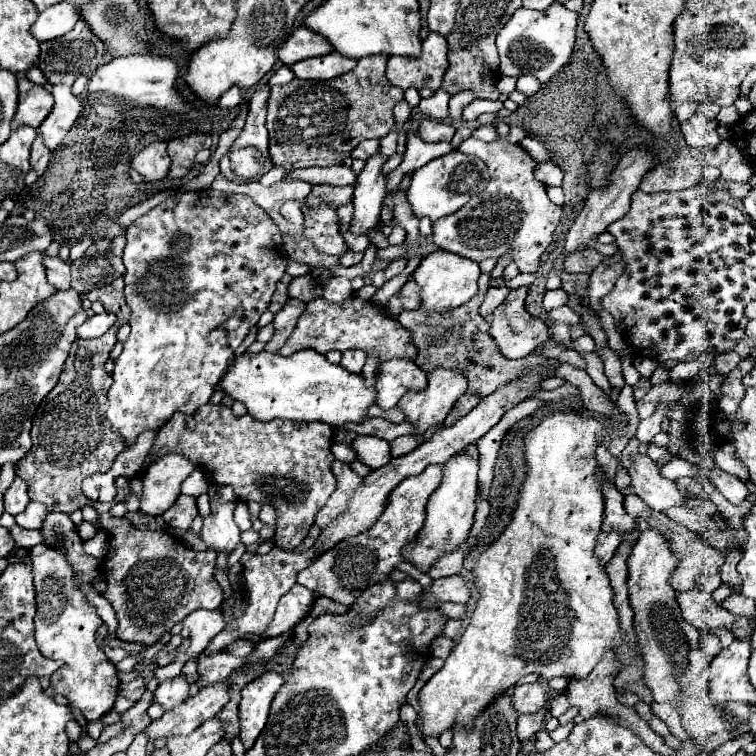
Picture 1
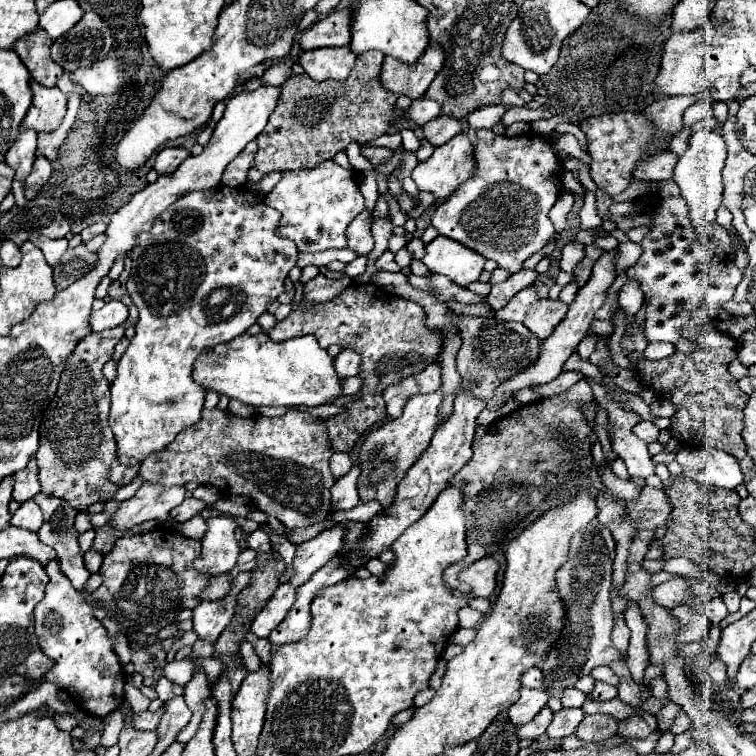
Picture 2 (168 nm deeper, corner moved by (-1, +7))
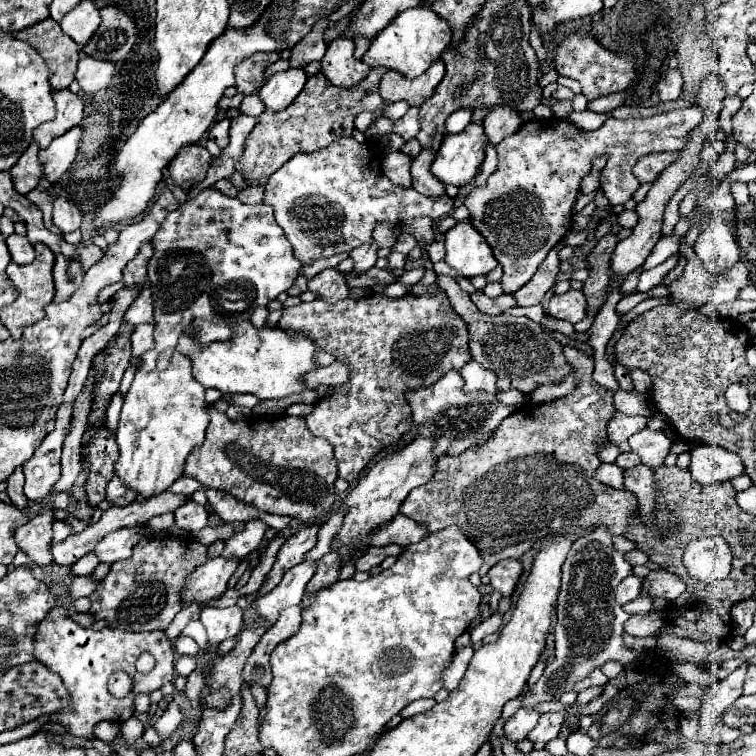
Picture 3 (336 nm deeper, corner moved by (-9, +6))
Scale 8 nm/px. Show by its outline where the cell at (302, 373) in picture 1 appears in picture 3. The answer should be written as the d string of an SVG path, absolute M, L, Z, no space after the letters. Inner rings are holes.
M251 321L233 325L233 333L227 341L207 345L201 345L193 331L187 331L179 339L177 349L191 359L193 377L203 387L213 387L221 393L251 393L257 399L283 399L307 389L301 383L301 375L315 369L313 353L317 351L315 343L303 335L291 339L283 329L255 329Z

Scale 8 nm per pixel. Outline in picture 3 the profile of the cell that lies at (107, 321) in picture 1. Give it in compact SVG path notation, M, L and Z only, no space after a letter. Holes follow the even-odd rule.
M143 287L139 297L133 301L133 305L125 311L123 321L131 323L131 325L139 325L139 323L151 323L153 321L153 299L151 299L151 289Z

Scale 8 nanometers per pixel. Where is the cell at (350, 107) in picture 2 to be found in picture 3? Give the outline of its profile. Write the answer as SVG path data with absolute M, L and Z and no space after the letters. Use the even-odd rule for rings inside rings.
M383 67L371 69L367 79L363 79L353 89L331 85L331 81L323 77L323 73L309 77L303 91L285 111L279 113L265 111L259 117L259 123L245 139L245 147L239 161L235 163L235 169L245 177L249 185L267 185L269 175L275 173L299 151L313 153L331 145L333 141L339 141L341 137L351 137L353 121L359 111L381 111L385 107L385 101L379 95L379 81L385 71L387 69Z

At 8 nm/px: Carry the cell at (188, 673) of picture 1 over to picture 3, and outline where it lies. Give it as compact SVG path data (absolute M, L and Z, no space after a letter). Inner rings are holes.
M172 701L163 715L159 717L154 725L162 738L168 738L176 730L182 720L182 714L178 705Z

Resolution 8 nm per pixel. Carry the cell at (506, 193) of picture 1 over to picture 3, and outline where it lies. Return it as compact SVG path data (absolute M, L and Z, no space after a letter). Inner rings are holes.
M693 105L689 109L675 109L675 111L663 111L645 119L607 119L599 129L595 131L583 131L575 127L571 121L561 119L535 119L521 125L517 133L503 139L497 145L499 153L499 169L487 179L485 187L473 189L473 193L467 195L465 205L469 207L469 217L473 225L479 229L479 233L487 239L487 243L493 249L495 259L503 267L501 285L505 293L515 293L521 289L537 271L537 267L543 263L547 253L567 235L567 227L563 223L573 223L571 213L575 205L575 197L579 193L581 179L589 173L591 161L599 155L605 155L607 162L600 174L603 175L603 191L607 193L607 199L611 205L625 203L631 199L631 195L639 189L639 181L631 175L633 165L639 157L649 153L661 153L661 151L679 151L685 145L685 135L697 127L703 119L703 111Z

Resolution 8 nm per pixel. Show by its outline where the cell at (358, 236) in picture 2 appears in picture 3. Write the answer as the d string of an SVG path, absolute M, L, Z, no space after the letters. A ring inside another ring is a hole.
M367 243L367 245L361 245L361 247L353 249L349 253L349 257L355 263L353 271L355 273L365 273L367 269L371 269L377 263L377 249L379 249L377 243Z

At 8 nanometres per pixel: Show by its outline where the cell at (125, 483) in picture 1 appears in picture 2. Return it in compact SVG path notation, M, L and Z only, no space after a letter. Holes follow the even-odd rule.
M131 260L125 262L125 270L115 282L111 282L107 290L107 296L111 300L119 300L128 306L127 321L121 326L103 332L91 332L89 336L85 336L85 340L81 340L75 346L71 358L65 364L57 394L47 406L39 426L41 446L35 454L35 460L39 466L37 476L39 476L41 492L47 496L67 500L79 512L87 510L95 502L111 500L111 496L119 490L117 484L109 482L109 466L117 458L117 452L115 452L115 438L113 438L115 434L111 432L107 422L109 382L103 376L101 368L107 360L111 360L113 348L123 338L126 327L134 326L138 320L139 312L125 290L129 268L131 268Z

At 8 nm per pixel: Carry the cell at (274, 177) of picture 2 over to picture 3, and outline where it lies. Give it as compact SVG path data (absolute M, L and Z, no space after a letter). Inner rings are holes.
M251 185L251 187L247 187L247 189L241 189L237 197L239 197L241 201L247 201L247 203L261 203L263 191L265 191L263 187L253 187L253 185Z

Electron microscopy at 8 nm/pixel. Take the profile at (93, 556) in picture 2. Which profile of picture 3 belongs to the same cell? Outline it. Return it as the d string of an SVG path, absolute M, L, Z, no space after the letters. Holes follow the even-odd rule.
M75 577L69 585L69 595L71 597L89 597L95 591L97 583L91 577Z

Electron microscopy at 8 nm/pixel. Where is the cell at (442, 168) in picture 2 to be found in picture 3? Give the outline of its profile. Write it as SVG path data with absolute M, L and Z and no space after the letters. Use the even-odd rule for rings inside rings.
M469 123L461 133L455 133L455 135L445 135L443 143L441 143L441 149L431 165L431 173L445 185L457 185L457 187L463 187L467 185L469 181L475 179L483 159L485 159L485 145L489 143L485 131L483 131L483 125L477 125L477 123Z

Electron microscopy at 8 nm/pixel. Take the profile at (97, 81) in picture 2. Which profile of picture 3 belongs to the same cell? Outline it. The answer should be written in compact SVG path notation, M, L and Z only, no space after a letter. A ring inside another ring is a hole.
M81 55L75 77L85 93L97 93L99 89L103 89L111 83L115 69L116 67L111 61L101 61L101 59Z

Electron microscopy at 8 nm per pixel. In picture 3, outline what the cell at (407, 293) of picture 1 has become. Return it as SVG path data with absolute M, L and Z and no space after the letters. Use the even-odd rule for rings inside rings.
M475 291L471 295L471 299L479 307L479 311L487 313L487 315L501 315L503 311L507 311L511 307L517 307L517 301L515 301L513 295L499 295L495 299L489 299L481 291Z

